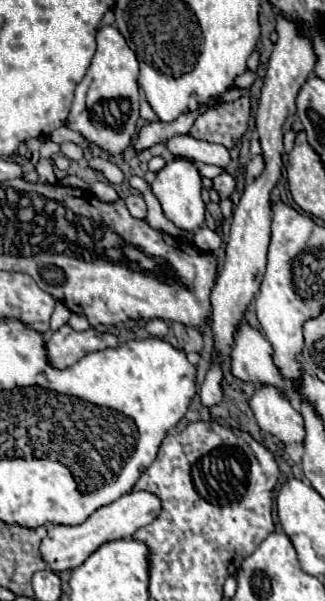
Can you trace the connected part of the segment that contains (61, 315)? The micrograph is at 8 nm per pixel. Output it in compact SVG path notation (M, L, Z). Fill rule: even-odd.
M57 302L57 304L55 304L55 310L53 310L53 314L51 314L51 330L61 328L63 324L67 324L69 316L71 316L71 312L67 310L67 306L61 304L61 302Z

